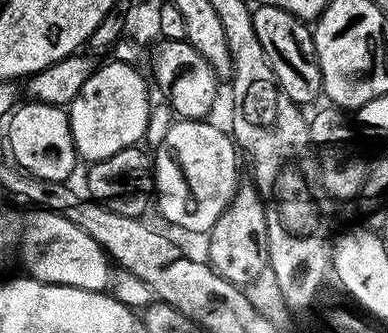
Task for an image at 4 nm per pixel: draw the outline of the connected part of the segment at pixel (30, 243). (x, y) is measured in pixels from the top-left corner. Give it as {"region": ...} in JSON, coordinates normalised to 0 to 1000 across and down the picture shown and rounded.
{"region":[[[85,625],[85,640],[64,664],[46,700],[46,772],[62,793],[59,817],[90,844],[116,844],[124,856],[168,856],[170,862],[201,862],[235,880],[255,880],[276,871],[291,853],[294,796],[278,760],[253,727],[232,712],[198,673],[165,655],[160,643],[134,640],[116,625]]]}

